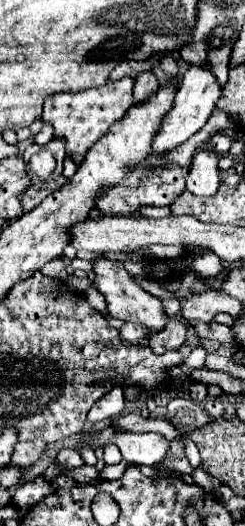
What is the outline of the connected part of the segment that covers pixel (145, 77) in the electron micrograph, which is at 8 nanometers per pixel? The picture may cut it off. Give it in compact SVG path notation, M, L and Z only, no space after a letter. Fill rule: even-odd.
M141 71L135 81L135 91L133 91L135 101L145 101L143 97L149 97L149 93L153 93L153 89L157 89L157 85L159 85L159 81L153 71Z

